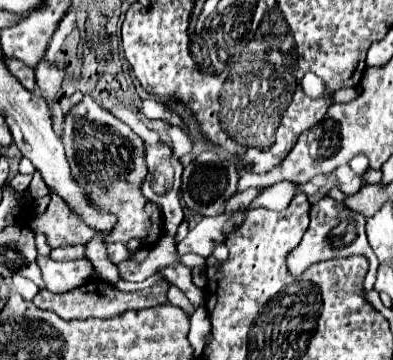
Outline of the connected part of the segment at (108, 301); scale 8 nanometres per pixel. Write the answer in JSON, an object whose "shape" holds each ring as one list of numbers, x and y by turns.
{"shape":[[165,278,155,282,151,288,139,290,139,292,119,292,117,288,101,290,95,284,85,284,85,286,77,288,77,290,73,290,73,292,65,292,65,294,53,294,49,290,43,290,33,298,33,304,37,308,55,312,63,320,81,320,81,318,89,318,89,316,117,316,117,314,121,314,121,312,125,312,129,308,131,310,139,310,139,308,147,308,147,306,165,304,169,286,171,286,171,282,165,280]]}

